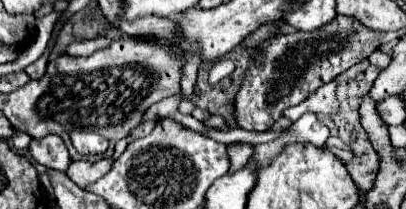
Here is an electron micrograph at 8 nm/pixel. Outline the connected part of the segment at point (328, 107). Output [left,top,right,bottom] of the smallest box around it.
[283,82,339,122]

